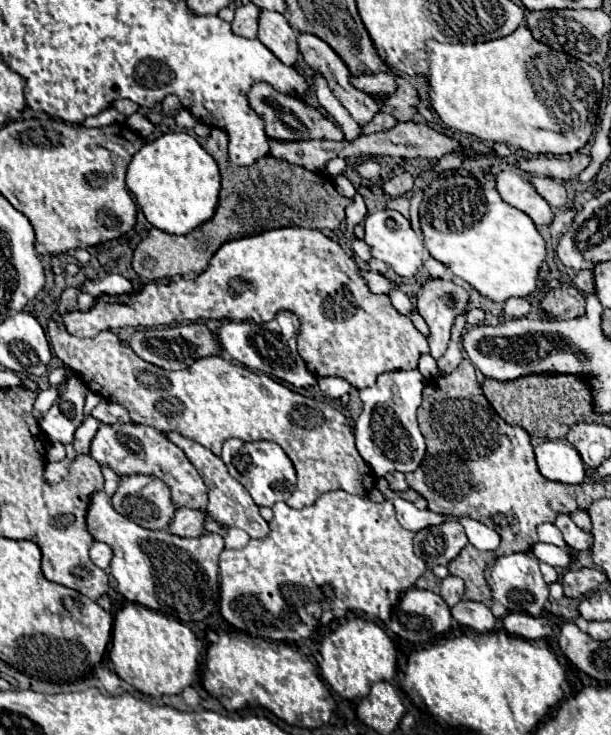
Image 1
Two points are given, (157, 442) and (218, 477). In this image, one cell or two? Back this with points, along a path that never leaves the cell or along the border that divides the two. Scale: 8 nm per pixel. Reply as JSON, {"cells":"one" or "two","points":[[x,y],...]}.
{"cells":"two","points":[[166,433],[167,438],[185,452],[191,464],[193,464],[201,478],[203,478],[208,492],[206,511]]}

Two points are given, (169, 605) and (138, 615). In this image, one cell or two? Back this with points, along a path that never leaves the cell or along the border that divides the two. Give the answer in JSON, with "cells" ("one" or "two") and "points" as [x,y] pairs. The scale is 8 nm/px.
{"cells":"two","points":[[127,601],[141,604],[141,606],[159,611],[169,618],[188,623]]}

